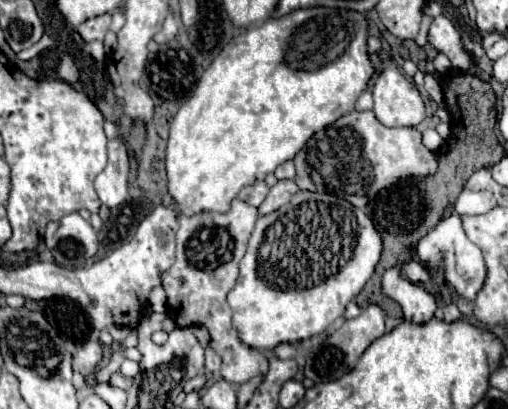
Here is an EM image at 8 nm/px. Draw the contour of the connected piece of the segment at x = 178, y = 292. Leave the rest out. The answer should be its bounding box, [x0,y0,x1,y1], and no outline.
[162,200,268,386]

